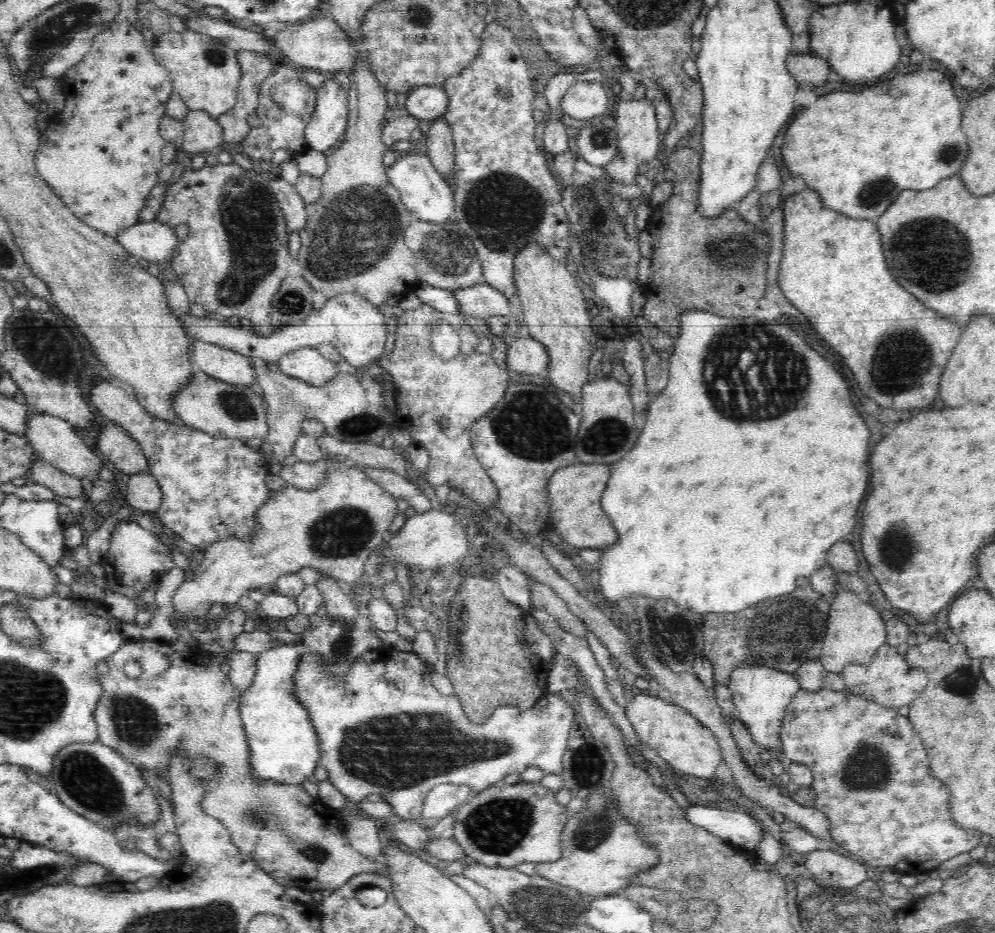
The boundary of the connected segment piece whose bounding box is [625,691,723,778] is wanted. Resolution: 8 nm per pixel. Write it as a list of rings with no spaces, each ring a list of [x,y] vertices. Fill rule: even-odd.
[[[638,692],[627,703],[625,708],[627,719],[632,723],[639,740],[648,744],[675,770],[696,775],[698,778],[710,778],[716,774],[722,755],[720,745],[710,732],[696,717],[685,708],[673,703],[666,703],[658,696]]]

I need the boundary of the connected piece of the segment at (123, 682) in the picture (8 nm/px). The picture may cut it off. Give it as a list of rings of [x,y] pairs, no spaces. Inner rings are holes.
[[[230,611],[218,624],[217,642],[222,651],[216,654],[214,662],[209,667],[206,664],[192,662],[192,657],[194,659],[199,651],[196,647],[187,649],[187,655],[181,656],[183,652],[167,654],[168,648],[160,646],[160,640],[124,641],[122,646],[105,660],[108,672],[96,675],[98,684],[102,687],[99,703],[93,712],[97,724],[97,740],[118,751],[118,754],[143,772],[164,774],[164,777],[168,774],[171,756],[177,755],[178,747],[184,747],[185,764],[196,757],[210,759],[218,767],[218,774],[214,776],[214,780],[206,782],[202,809],[228,829],[234,846],[244,854],[250,855],[261,870],[270,874],[286,888],[298,887],[310,892],[332,892],[363,873],[383,872],[388,877],[388,870],[380,860],[370,860],[350,845],[340,811],[322,804],[318,798],[312,798],[301,784],[276,784],[273,780],[253,778],[249,766],[249,744],[239,709],[241,692],[232,686],[228,675],[221,670],[222,664],[228,662],[226,654],[236,651],[236,636],[245,632],[244,620],[242,612]],[[130,661],[136,661],[142,666],[143,673],[140,676],[126,676],[123,669]]]

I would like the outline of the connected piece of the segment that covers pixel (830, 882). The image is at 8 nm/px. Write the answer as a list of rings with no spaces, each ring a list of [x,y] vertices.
[[[814,850],[806,854],[808,878],[823,888],[852,891],[867,880],[866,865],[832,850]]]

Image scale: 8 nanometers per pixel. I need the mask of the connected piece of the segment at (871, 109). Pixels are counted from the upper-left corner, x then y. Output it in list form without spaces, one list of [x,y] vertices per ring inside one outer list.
[[[936,68],[890,80],[880,78],[872,88],[868,86],[856,92],[834,90],[804,107],[789,124],[780,148],[782,166],[791,174],[801,176],[806,189],[818,193],[826,208],[876,221],[902,190],[935,188],[944,178],[960,172],[969,153],[968,139],[961,127],[963,108],[951,78]]]

